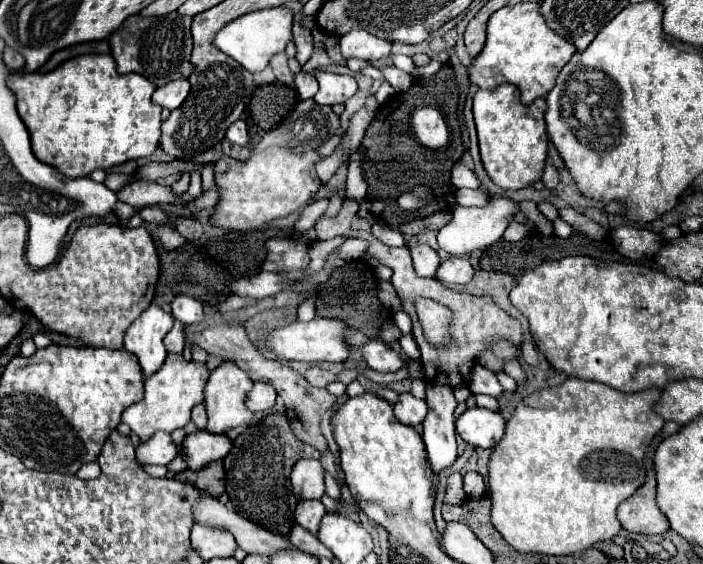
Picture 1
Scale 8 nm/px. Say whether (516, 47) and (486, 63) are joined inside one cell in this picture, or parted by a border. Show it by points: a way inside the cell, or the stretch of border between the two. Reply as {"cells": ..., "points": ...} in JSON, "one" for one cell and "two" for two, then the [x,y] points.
{"cells":"one","points":[[490,59]]}

